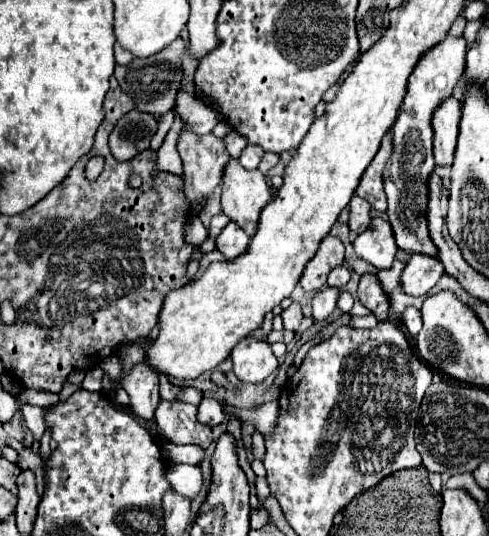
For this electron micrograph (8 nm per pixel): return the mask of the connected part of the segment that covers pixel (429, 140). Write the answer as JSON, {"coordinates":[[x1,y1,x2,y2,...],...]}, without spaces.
{"coordinates":[[447,34,443,42,427,50,413,68,409,76,407,94,399,108,397,122,393,124,393,142,395,154,387,162,383,172,385,176,385,194,387,194,387,214,395,232,396,245,407,252,421,252,429,256,437,256,435,244,429,238,425,210,427,210,427,180,433,172,433,132,431,132,431,116,433,110,451,96,457,80,465,70,465,54,467,42,463,36]]}

